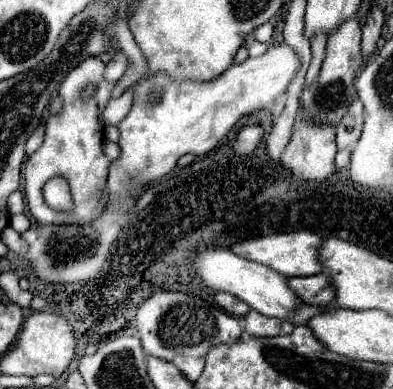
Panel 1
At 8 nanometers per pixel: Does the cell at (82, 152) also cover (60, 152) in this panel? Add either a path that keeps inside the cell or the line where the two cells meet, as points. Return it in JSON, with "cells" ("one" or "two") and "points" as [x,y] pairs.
{"cells":"one","points":[[71,151]]}

